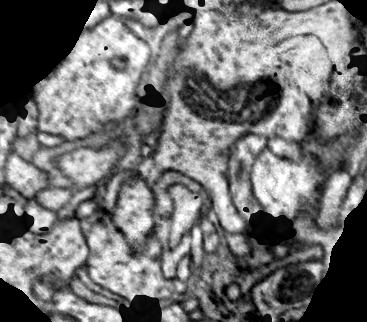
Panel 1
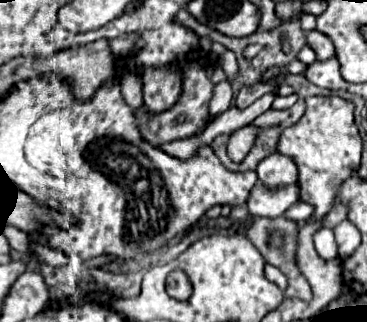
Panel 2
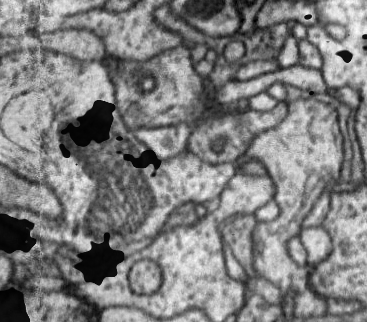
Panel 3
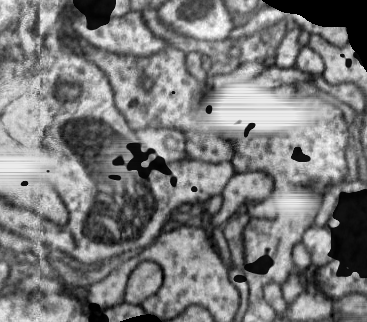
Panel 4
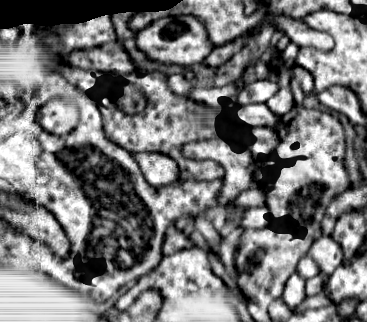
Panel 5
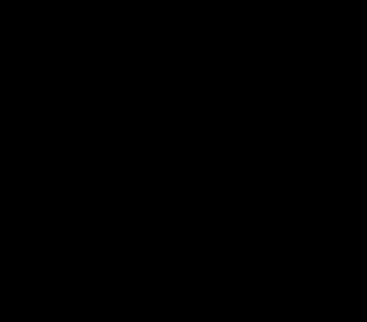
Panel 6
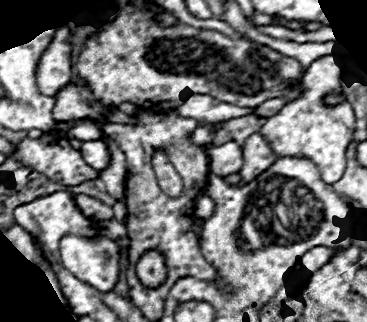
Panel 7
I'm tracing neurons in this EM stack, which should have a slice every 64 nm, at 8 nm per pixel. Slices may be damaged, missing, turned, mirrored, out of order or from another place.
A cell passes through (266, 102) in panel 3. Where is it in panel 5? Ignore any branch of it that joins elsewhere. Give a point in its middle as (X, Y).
(253, 116)

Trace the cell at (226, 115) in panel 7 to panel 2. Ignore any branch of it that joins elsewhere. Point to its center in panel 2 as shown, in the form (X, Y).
(301, 211)

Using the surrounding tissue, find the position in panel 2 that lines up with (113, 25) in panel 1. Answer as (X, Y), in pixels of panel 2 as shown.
(154, 312)

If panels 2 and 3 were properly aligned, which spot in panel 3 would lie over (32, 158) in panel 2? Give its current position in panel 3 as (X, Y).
(10, 134)

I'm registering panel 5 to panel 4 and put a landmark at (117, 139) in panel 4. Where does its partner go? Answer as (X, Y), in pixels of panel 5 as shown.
(111, 162)

